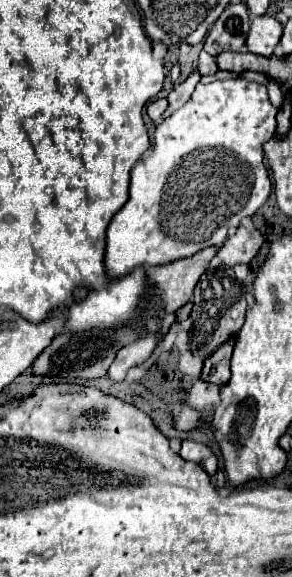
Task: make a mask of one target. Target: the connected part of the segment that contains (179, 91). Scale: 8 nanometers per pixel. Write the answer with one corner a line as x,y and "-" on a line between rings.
196,69
196,71
192,71
192,73
186,77
186,81
182,81
180,85
176,85
176,87
170,91
170,95
168,95
170,107
166,109
166,113
162,115
162,119
166,119
170,113
174,113
176,109
180,109
180,107
188,101
190,93
196,89
196,85
200,83
200,79
202,79
202,75
200,75
198,69

